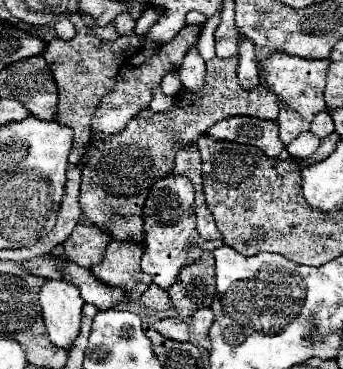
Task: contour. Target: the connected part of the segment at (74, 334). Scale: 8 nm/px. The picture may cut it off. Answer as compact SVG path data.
M46 280L40 288L40 306L52 344L70 352L80 334L84 306L78 288L64 280Z

